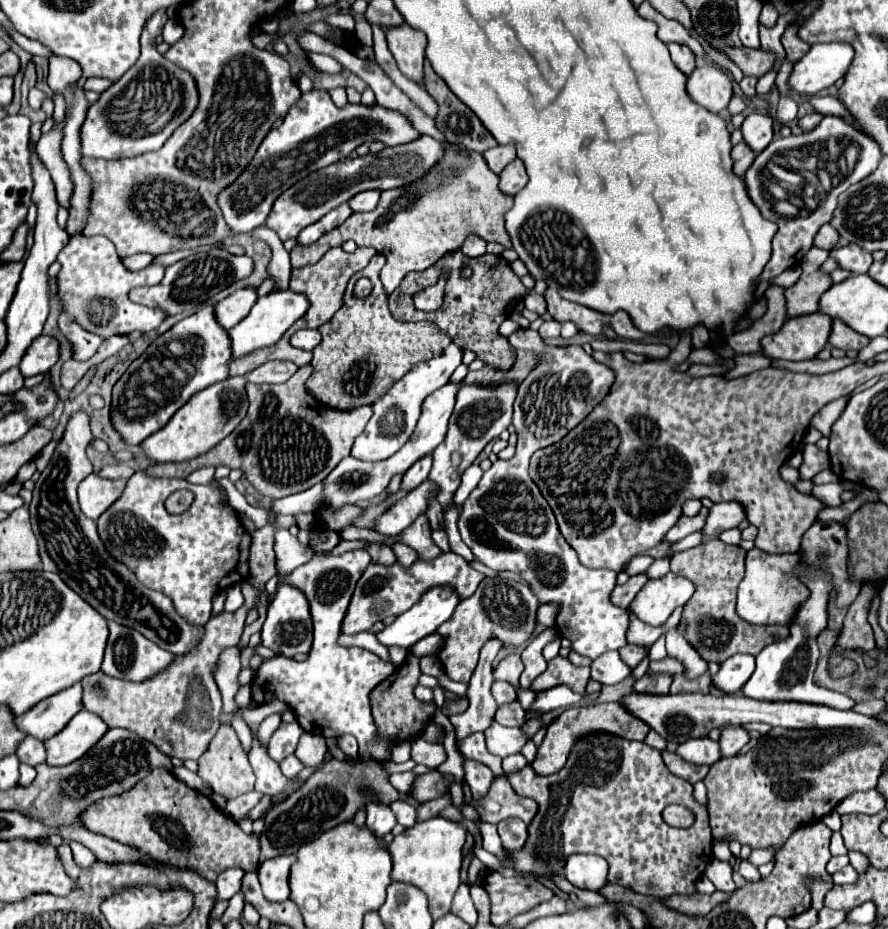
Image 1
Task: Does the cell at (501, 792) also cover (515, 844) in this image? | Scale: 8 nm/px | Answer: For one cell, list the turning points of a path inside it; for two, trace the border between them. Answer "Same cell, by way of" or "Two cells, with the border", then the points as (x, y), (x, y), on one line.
Two cells, with the border (497, 825), (499, 822), (502, 822), (507, 818), (514, 817), (520, 818), (521, 820), (523, 820), (523, 822), (525, 822), (525, 824), (528, 825)

